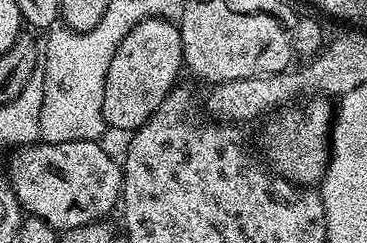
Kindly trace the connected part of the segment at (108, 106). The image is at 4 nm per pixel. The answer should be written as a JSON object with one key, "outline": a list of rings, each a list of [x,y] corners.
{"outline":[[[148,20],[134,26],[117,44],[117,52],[113,52],[113,60],[109,60],[109,76],[105,76],[105,100],[103,101],[103,121],[111,129],[134,132],[142,127],[161,108],[161,100],[169,96],[169,92],[180,81],[179,70],[184,69],[183,45],[179,35],[179,27],[171,20]]]}

